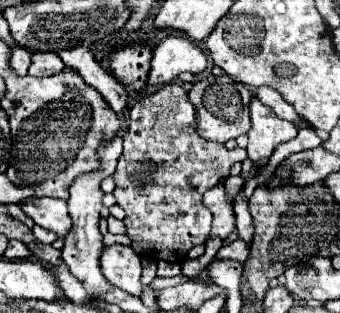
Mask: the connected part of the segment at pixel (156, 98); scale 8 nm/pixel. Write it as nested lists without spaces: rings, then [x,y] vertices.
[[[177,83],[163,85],[157,93],[151,93],[145,99],[137,101],[129,111],[129,123],[129,131],[123,137],[123,155],[115,171],[117,187],[113,195],[117,205],[123,207],[123,211],[127,213],[123,223],[127,227],[131,247],[137,255],[183,263],[187,261],[189,249],[193,249],[195,245],[203,245],[207,241],[207,233],[211,231],[211,211],[201,201],[205,191],[227,179],[231,165],[237,161],[245,161],[247,151],[241,147],[229,151],[223,143],[199,137],[195,129],[195,109],[187,97],[187,91]]]

